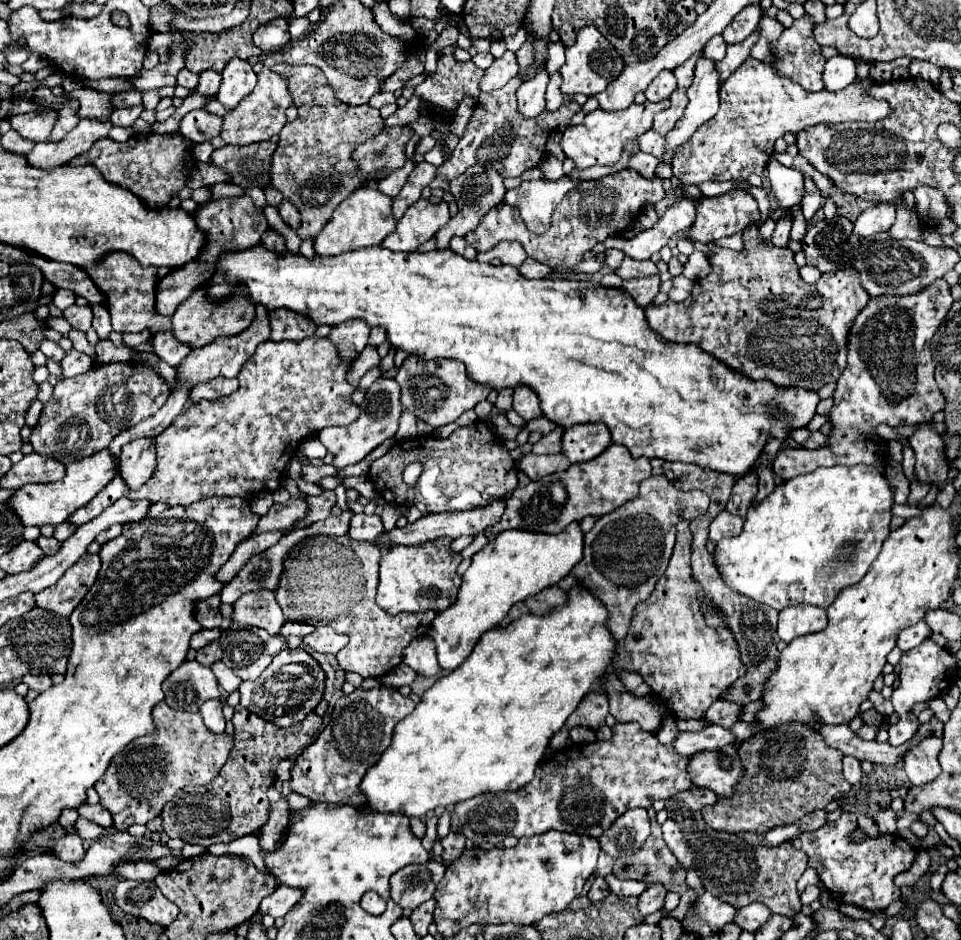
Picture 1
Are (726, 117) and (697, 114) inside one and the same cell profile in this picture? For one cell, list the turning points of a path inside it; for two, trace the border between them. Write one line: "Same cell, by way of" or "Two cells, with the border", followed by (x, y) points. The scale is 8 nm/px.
Two cells, with the border (671, 164), (674, 150), (683, 145), (683, 143), (686, 143), (686, 140), (689, 140), (705, 121), (712, 119), (717, 114), (720, 107), (720, 84)

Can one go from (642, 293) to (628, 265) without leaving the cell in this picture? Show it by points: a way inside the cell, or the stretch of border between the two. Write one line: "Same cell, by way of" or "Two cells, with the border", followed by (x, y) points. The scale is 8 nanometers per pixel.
Two cells, with the border (624, 280), (648, 277), (649, 275), (659, 273)

